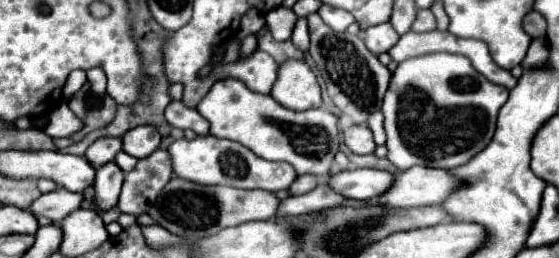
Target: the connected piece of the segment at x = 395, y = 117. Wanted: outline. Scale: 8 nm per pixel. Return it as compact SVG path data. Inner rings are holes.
M428 54L400 62L382 106L388 160L398 170L416 164L450 170L466 164L492 140L498 110L506 100L508 90L486 80L464 56Z

